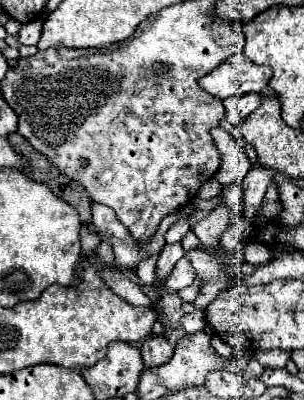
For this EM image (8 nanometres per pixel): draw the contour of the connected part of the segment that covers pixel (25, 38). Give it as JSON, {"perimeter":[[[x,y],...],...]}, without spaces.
{"perimeter":[[[36,19],[36,21],[28,21],[22,25],[18,37],[20,37],[20,43],[22,45],[36,45],[38,39],[40,39],[40,31],[42,31],[42,21]]]}

